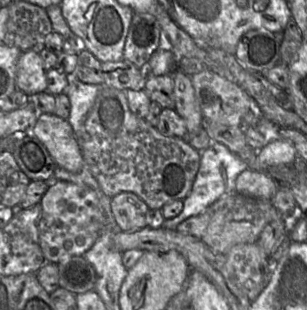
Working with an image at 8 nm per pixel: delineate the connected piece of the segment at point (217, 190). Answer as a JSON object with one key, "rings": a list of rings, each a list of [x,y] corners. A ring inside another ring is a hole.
{"rings":[[[212,141],[211,145],[201,152],[200,166],[188,195],[183,199],[183,209],[179,215],[164,221],[163,227],[175,230],[184,220],[201,214],[210,205],[224,195],[235,191],[235,183],[238,175],[249,169],[247,162],[233,154],[225,145]]]}

